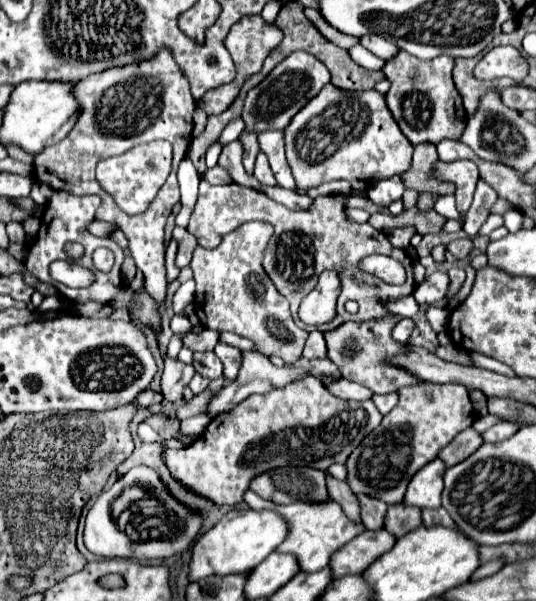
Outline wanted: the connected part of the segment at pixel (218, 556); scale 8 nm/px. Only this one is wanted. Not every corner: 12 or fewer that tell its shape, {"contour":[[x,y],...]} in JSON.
{"contour":[[234,509],[194,543],[188,579],[246,573],[284,541],[274,511]]}

